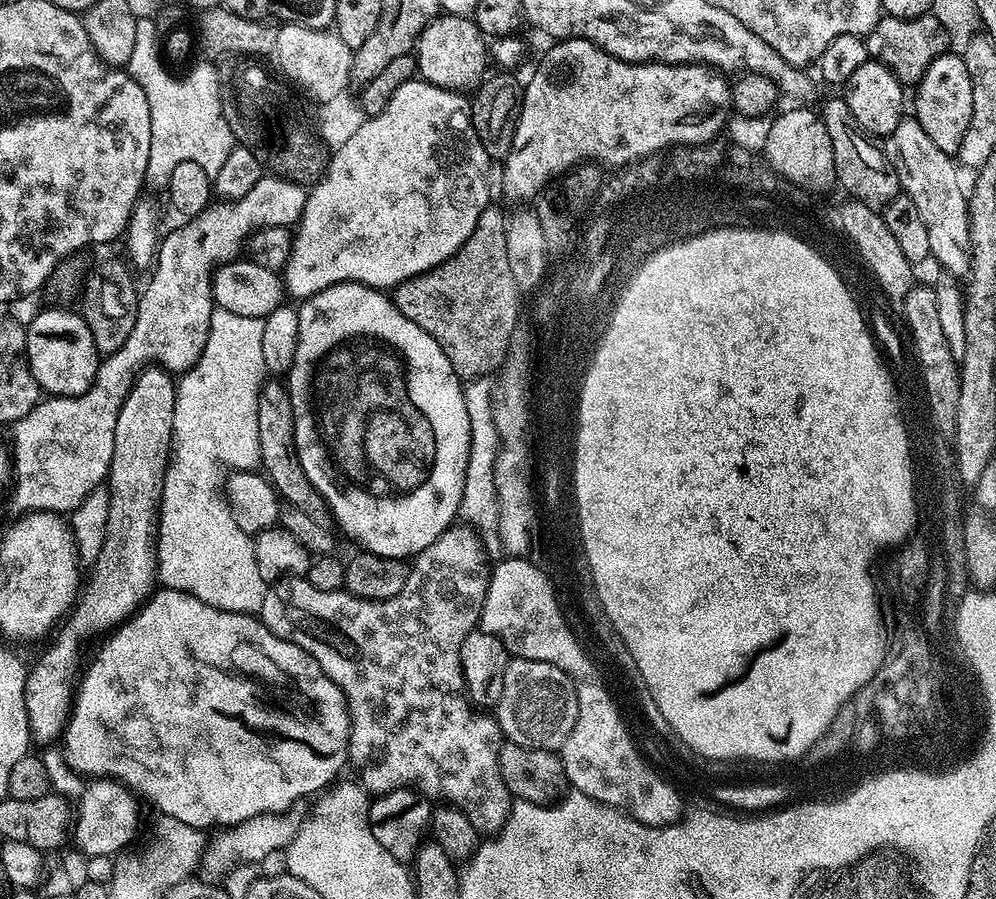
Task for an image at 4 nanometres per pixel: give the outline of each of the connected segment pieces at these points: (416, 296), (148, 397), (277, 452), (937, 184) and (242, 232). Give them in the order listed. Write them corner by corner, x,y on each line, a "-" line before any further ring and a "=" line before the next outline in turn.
495,206
484,208
470,238
453,256
437,268
396,285
394,303
410,322
422,326
442,346
457,376
495,373
513,347
512,335
522,309
521,289
510,274
510,258
506,258
506,212
=
149,366
136,377
126,402
122,402
122,410
114,426
114,458
106,477
108,518
104,544
94,561
96,570
92,574
92,582
89,586
87,583
71,609
56,645
41,658
36,669
33,667
29,671
26,682
28,725
33,741
37,743
56,742
64,735
64,728
72,714
78,673
82,668
80,643
84,636
103,633
122,624
157,587
154,541
158,535
158,509
164,493
164,475
168,473
172,455
176,386
173,373
160,366
=
272,378
265,379
258,394
258,450
259,467
263,475
275,486
276,493
288,508
303,512
320,526
329,527
333,523
328,503
314,490
310,478
302,470
302,462
296,453
294,442
294,406
290,406
290,394
283,383
=
914,118
901,119
896,131
886,137
882,147
898,174
903,195
918,206
918,214
922,214
922,222
926,222
931,259
937,260
945,268
945,273
957,278
967,277
972,267
972,222
968,219
969,197
966,188
964,192
960,185
961,169
957,161
949,153
938,150
930,134
926,134
=
283,174
275,175
261,175
260,180
254,182
252,189
241,200
213,203
206,211
196,216
196,232
200,232
200,262
206,260
208,265
213,267
206,268
206,274
213,274
215,266
237,259
245,247
248,235
255,229
270,226
288,228
299,221
308,201
309,189

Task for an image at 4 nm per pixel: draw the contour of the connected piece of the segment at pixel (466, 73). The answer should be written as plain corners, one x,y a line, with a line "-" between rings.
441,14
427,24
416,39
414,55
419,79
439,88
468,90
464,88
471,89
485,75
484,63
489,63
490,48
472,18

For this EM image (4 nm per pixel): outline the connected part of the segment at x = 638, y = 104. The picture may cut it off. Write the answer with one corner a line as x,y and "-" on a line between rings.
562,40
551,45
553,48
540,60
532,81
526,84
520,101
520,117
516,123
516,133
510,154
502,161
504,168
504,192
516,200
528,200
540,195
557,178
565,172
585,162
601,162
606,166
625,166
633,161
642,160
644,157
654,157
665,150
675,149
677,146
707,144
715,141
720,136
719,132
725,131
730,119
730,105
732,94
729,81
717,69
707,64
628,64
624,60
606,54
589,40

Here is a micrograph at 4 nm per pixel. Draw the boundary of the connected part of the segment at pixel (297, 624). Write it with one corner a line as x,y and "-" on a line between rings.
453,526
440,535
437,540
426,550
422,550
410,564
410,571
406,578
406,586
402,586
402,594
398,594
389,600
363,600
357,596
351,596
348,591
323,592
302,576
288,576
285,580
277,580
269,583
266,590
266,602
262,602
258,613
259,619
264,621
278,638
286,642
294,642
306,654
310,654
322,666
322,670
336,683
344,692
344,699
350,717
350,731
348,733
348,759
351,767
356,767
359,783
365,792
379,794
381,792
393,792
399,788
414,788
423,792
429,798
437,798
449,802
461,808
469,816
470,822
474,824
480,834
494,834
504,824
509,813
512,812
514,797
506,790
506,782
502,782
502,774
498,770
498,754
502,743
502,733
499,724
491,715
476,718
472,711
468,693
464,687
464,671
462,670
462,642
472,632
477,631
480,622
480,611
486,598
488,589
488,577
490,575
490,563
484,555
485,549
479,543
476,544
463,532
465,529
460,526

